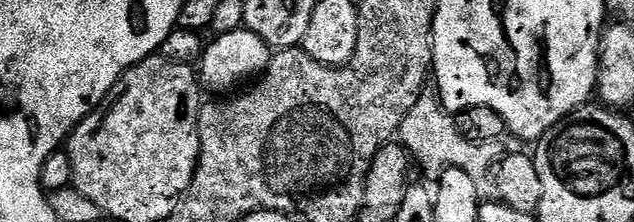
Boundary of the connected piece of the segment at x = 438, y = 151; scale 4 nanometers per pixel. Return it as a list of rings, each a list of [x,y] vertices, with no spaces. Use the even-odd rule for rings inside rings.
[[[430,91],[422,92],[419,102],[411,108],[411,113],[401,123],[398,132],[400,143],[409,150],[410,155],[422,163],[422,168],[429,174],[439,174],[451,163],[461,168],[470,176],[471,182],[475,182],[475,190],[482,201],[489,202],[497,196],[497,173],[493,163],[498,159],[498,143],[496,141],[483,142],[474,145],[468,141],[457,128],[456,119],[445,112],[438,104],[436,97],[430,95]],[[458,158],[458,160],[454,160]]]

